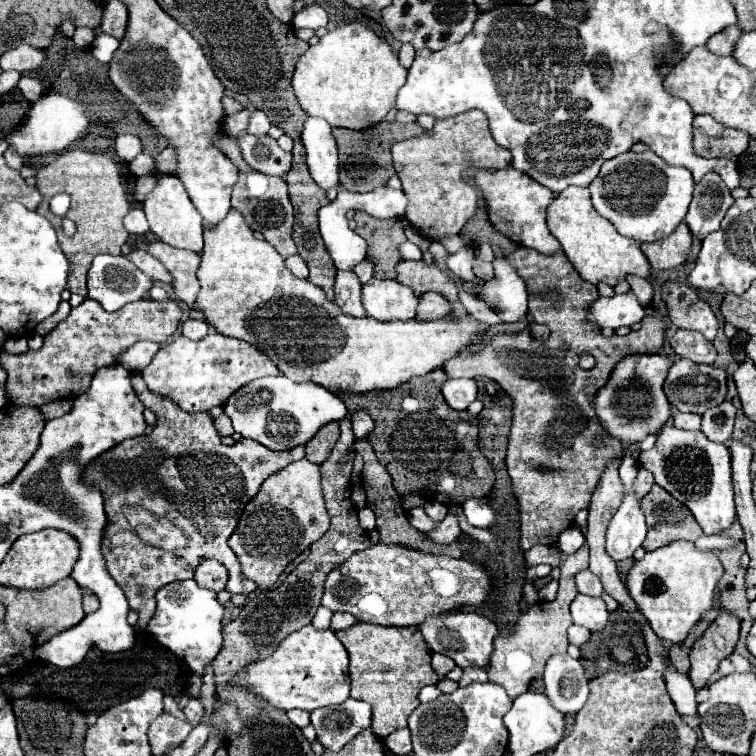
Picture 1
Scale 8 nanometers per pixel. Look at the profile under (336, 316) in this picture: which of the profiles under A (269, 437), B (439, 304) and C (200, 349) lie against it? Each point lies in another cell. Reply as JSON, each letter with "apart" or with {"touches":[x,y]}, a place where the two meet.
{"A":{"touches":[309,381]},"B":{"touches":[429,320]},"C":{"touches":[250,344]}}

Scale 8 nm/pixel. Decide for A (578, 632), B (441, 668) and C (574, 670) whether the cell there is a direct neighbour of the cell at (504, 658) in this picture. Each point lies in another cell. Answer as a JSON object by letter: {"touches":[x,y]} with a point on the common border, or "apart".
{"A":{"touches":[567,634]},"B":"apart","C":{"touches":[549,658]}}

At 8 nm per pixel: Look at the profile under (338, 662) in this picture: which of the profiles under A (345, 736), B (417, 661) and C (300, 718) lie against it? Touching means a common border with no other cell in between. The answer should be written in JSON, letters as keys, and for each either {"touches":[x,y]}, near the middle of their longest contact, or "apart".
{"A":{"touches":[330,705]},"B":{"touches":[348,660]},"C":{"touches":[299,708]}}

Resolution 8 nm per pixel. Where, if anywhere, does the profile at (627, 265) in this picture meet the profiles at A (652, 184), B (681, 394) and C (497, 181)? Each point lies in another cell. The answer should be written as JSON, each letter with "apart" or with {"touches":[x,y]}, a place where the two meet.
{"A":{"touches":[609,220]},"B":"apart","C":{"touches":[548,227]}}

